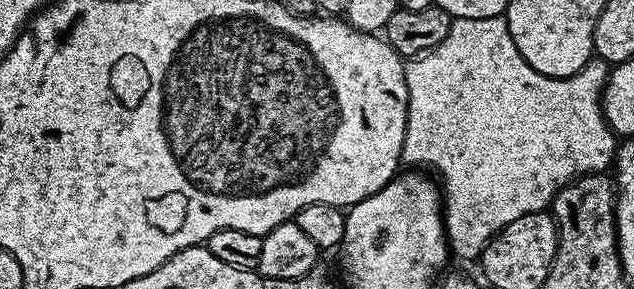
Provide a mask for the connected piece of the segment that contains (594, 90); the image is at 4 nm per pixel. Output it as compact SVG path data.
M504 16L487 18L459 18L452 20L449 36L434 47L426 55L410 60L406 65L407 87L407 132L403 142L404 164L415 169L436 167L443 174L441 187L445 192L445 210L443 224L452 256L459 259L478 260L482 256L483 248L505 225L513 225L517 217L525 217L525 213L546 211L555 200L555 194L574 179L583 175L597 175L606 172L614 164L617 150L617 136L612 131L606 118L603 116L603 88L608 81L609 67L602 59L592 57L580 71L568 79L554 79L545 77L533 69L520 50L517 49L515 36L509 33L507 20Z

